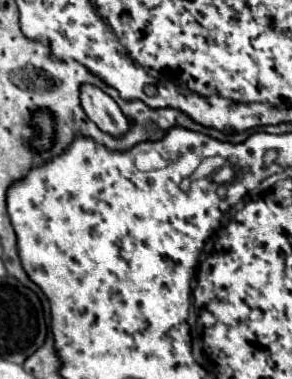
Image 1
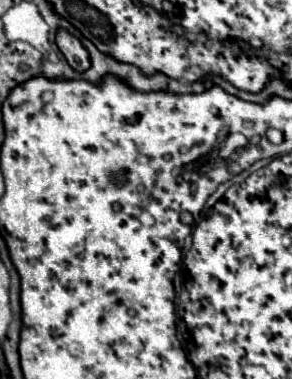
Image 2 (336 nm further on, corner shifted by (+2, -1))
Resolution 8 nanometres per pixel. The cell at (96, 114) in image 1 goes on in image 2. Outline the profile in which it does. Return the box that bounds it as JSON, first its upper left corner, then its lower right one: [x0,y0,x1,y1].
[57,30,91,72]

